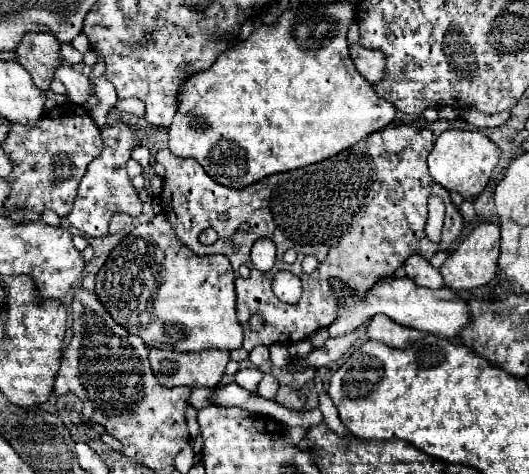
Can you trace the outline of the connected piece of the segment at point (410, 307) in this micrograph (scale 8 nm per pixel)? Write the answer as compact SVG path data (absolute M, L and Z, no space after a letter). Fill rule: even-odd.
M389 278L383 282L377 282L365 294L347 292L343 300L345 302L339 304L341 308L337 310L335 322L327 328L329 336L333 336L333 338L353 332L361 324L369 322L375 314L385 314L387 318L391 318L397 324L403 324L403 326L409 326L415 330L423 330L423 332L431 332L431 334L439 334L439 336L447 336L447 338L457 336L457 332L461 332L461 328L469 320L465 300L457 298L457 294L453 290L449 290L449 288L441 288L441 290L419 288L409 278Z

